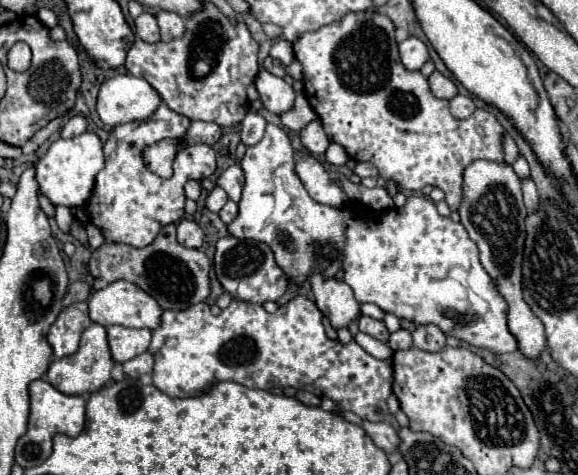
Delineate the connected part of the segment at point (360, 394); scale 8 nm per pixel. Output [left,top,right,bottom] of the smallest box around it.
[149,295,393,421]

